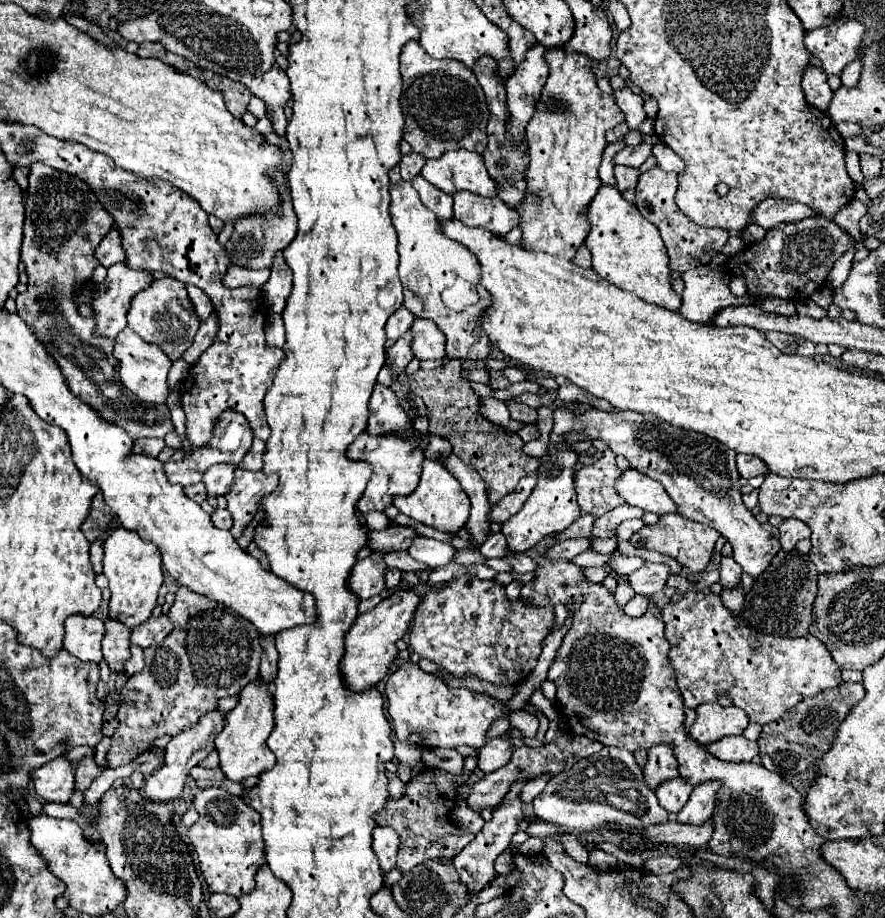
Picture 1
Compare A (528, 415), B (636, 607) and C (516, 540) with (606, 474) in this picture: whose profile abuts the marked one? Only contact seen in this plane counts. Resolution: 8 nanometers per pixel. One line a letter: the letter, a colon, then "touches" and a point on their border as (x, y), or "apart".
A: apart
B: apart
C: touches (576, 494)

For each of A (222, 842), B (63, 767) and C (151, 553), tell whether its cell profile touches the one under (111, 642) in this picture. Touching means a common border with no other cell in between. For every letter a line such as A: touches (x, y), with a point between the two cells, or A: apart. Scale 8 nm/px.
A: apart
B: apart
C: touches (121, 623)

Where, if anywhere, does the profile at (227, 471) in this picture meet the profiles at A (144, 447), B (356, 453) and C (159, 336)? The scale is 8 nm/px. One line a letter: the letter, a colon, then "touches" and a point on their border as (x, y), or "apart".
A: apart
B: apart
C: apart

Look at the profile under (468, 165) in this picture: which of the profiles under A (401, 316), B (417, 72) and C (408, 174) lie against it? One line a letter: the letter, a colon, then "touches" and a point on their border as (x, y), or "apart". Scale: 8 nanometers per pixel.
A: apart
B: touches (456, 149)
C: touches (422, 167)

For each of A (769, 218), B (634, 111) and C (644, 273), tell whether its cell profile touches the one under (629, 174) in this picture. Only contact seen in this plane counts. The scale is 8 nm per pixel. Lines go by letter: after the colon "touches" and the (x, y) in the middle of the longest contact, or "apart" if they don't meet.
A: apart
B: apart
C: touches (623, 196)

